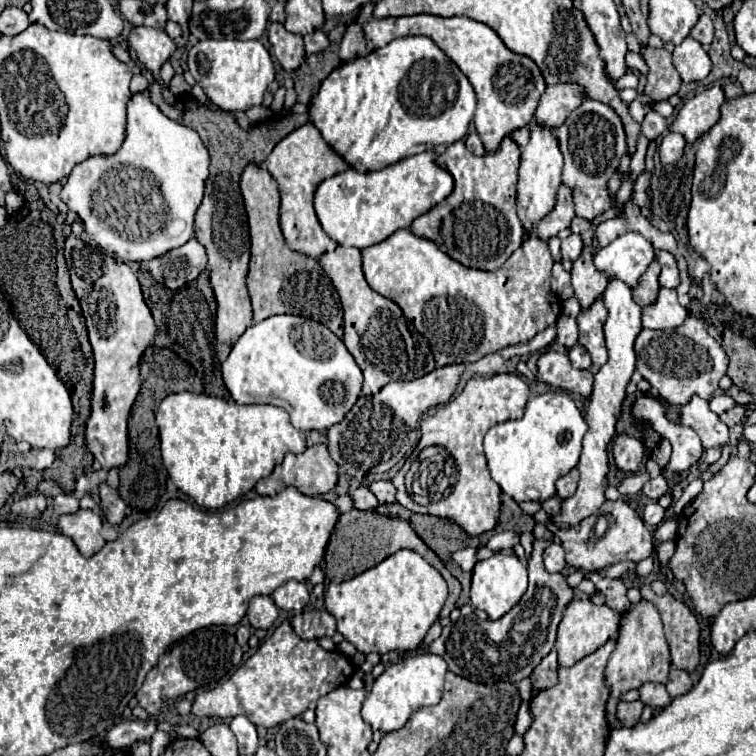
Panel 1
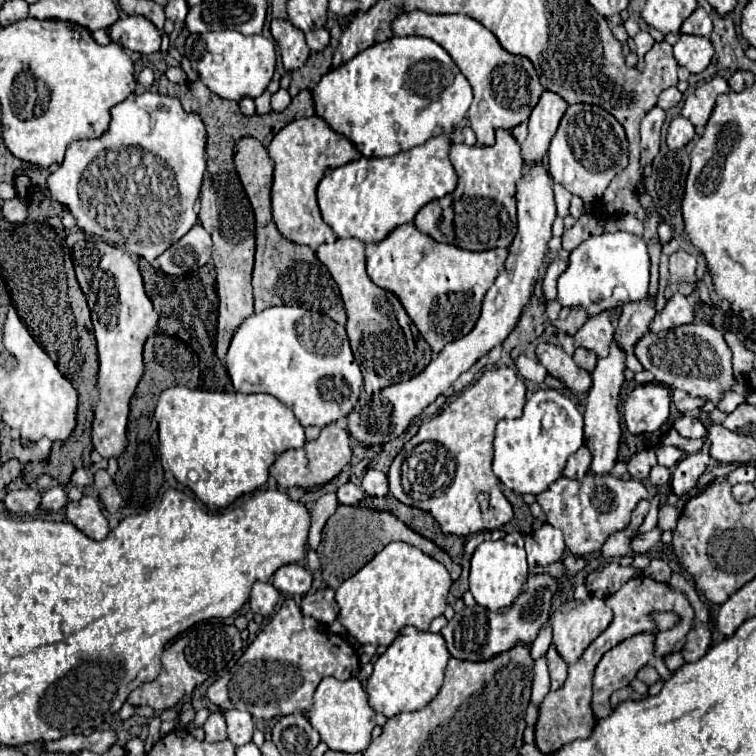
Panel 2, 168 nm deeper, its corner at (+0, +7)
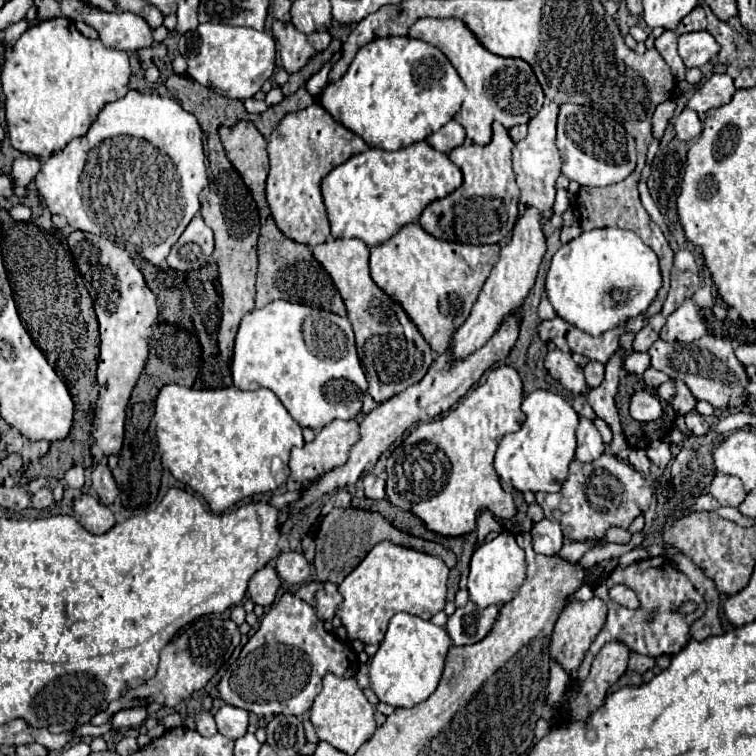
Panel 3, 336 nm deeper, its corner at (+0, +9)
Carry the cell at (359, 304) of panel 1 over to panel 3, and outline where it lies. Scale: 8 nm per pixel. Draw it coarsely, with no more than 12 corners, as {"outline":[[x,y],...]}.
{"outline":[[361,239],[313,255],[347,305],[377,403],[421,381],[415,325],[371,279]]}

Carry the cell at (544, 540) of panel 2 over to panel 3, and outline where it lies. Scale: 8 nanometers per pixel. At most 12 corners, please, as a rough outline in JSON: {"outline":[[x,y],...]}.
{"outline":[[543,519],[530,533],[535,553],[553,557],[563,545],[557,521]]}

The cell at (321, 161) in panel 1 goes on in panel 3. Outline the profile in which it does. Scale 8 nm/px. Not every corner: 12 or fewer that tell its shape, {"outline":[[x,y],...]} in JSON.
{"outline":[[319,103],[269,137],[267,203],[281,233],[331,237],[321,179],[369,145]]}

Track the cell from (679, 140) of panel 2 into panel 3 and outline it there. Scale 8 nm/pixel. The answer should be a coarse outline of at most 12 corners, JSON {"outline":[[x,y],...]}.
{"outline":[[683,109],[675,121],[681,141],[695,139],[703,129],[697,113]]}

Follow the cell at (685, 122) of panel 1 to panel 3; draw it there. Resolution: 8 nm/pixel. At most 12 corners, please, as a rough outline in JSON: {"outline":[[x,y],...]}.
{"outline":[[713,75],[689,99],[701,121],[735,93],[729,75]]}

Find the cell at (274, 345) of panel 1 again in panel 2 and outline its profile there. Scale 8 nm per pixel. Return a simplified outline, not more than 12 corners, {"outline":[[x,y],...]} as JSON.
{"outline":[[269,307],[235,331],[239,393],[303,427],[349,415],[363,375],[345,327]]}

